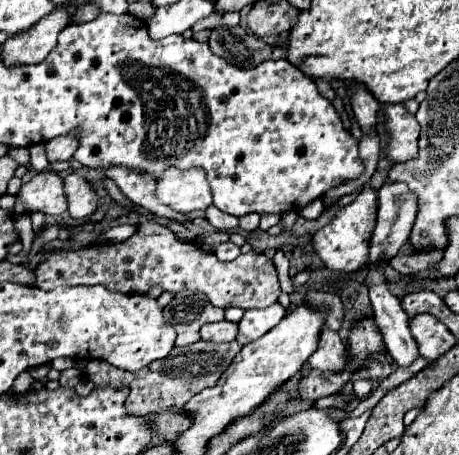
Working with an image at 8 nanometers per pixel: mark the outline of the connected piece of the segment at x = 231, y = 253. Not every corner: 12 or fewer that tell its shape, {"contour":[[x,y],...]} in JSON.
{"contour":[[232,242],[216,248],[220,260],[228,262],[240,254],[240,248]]}

